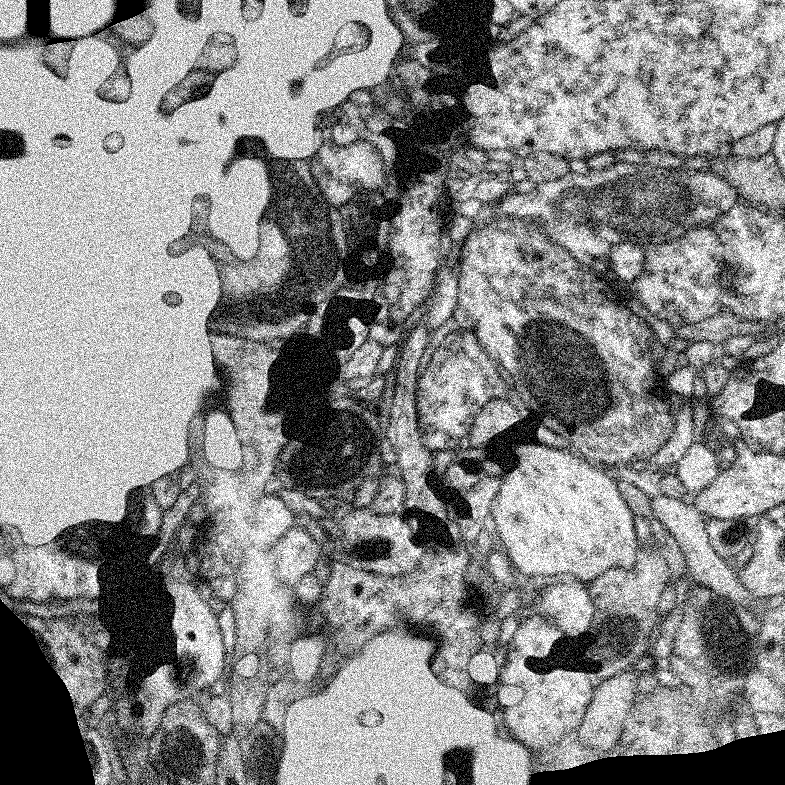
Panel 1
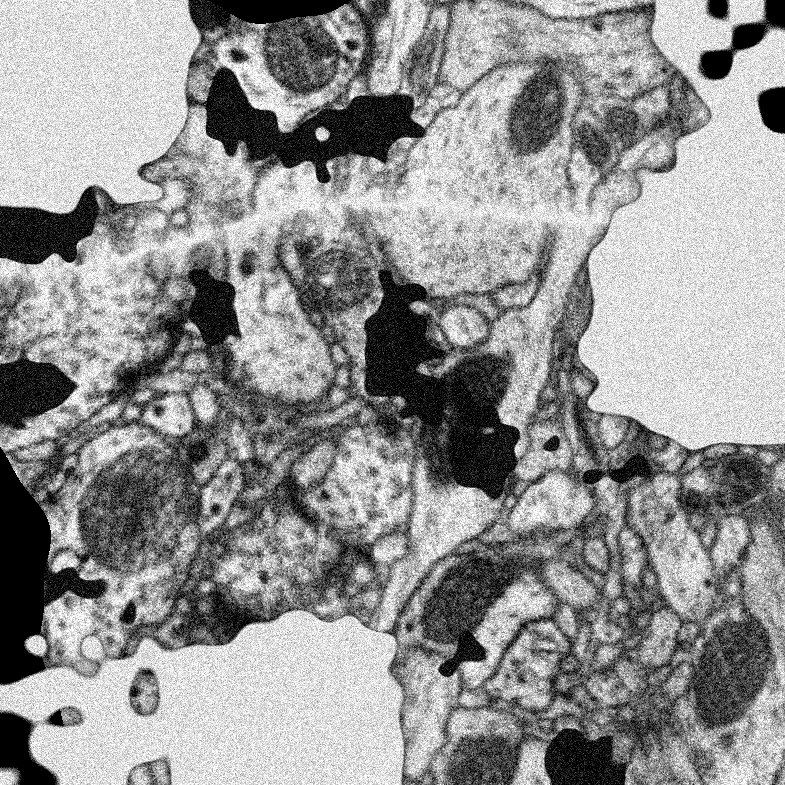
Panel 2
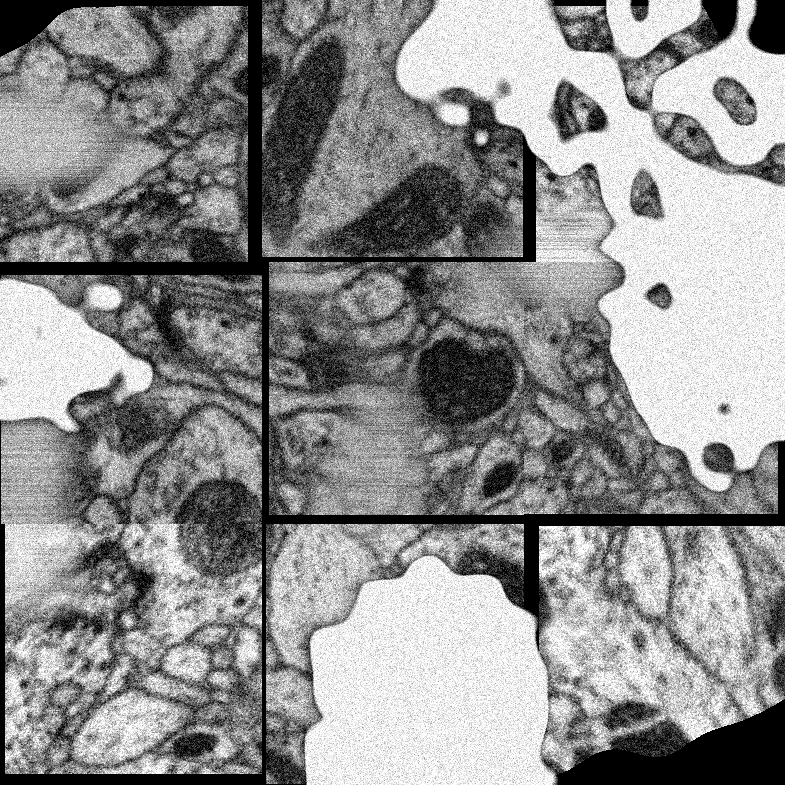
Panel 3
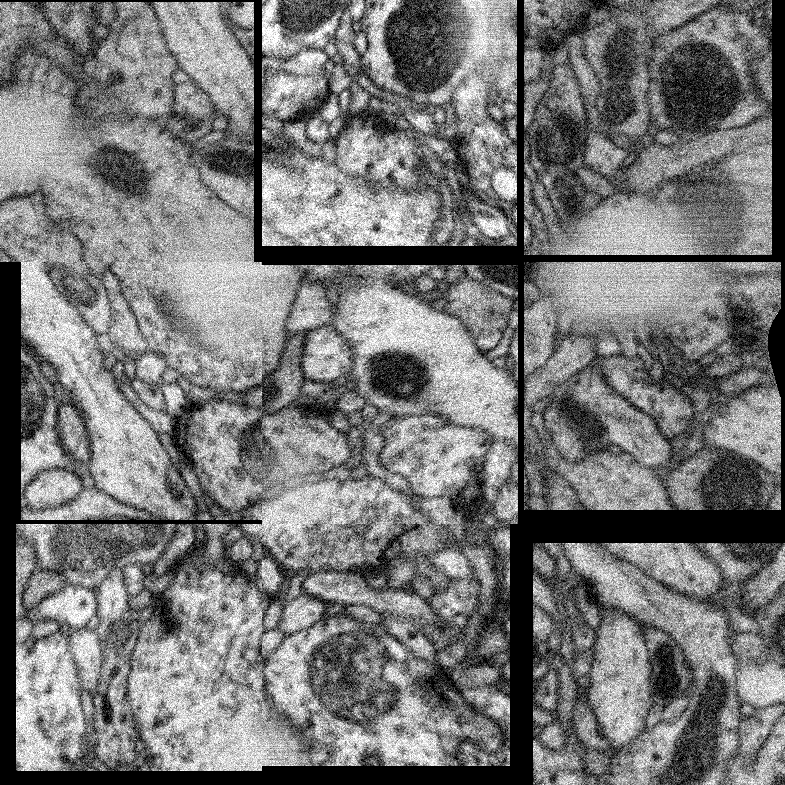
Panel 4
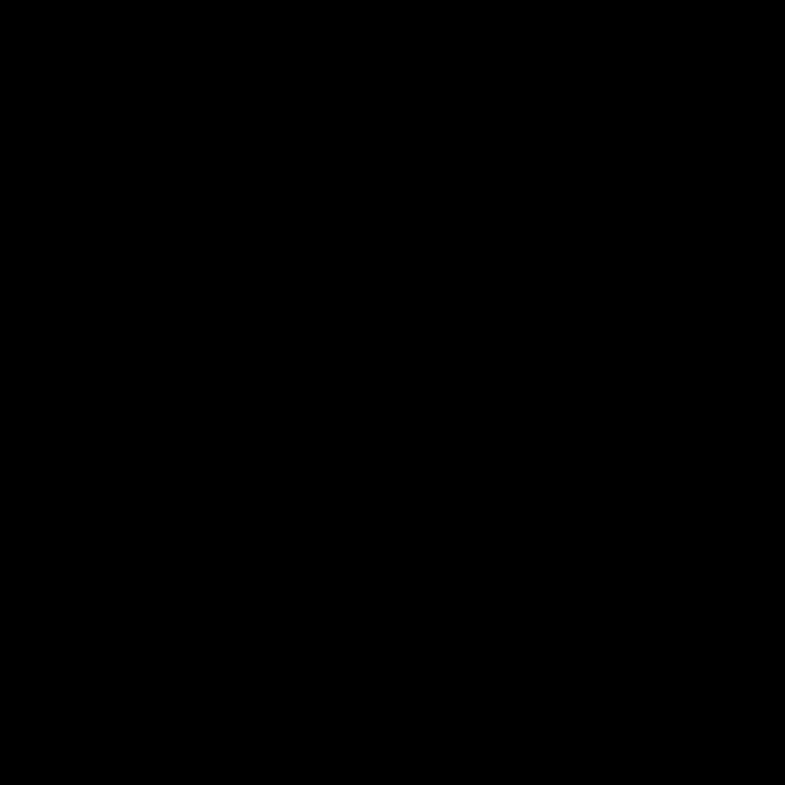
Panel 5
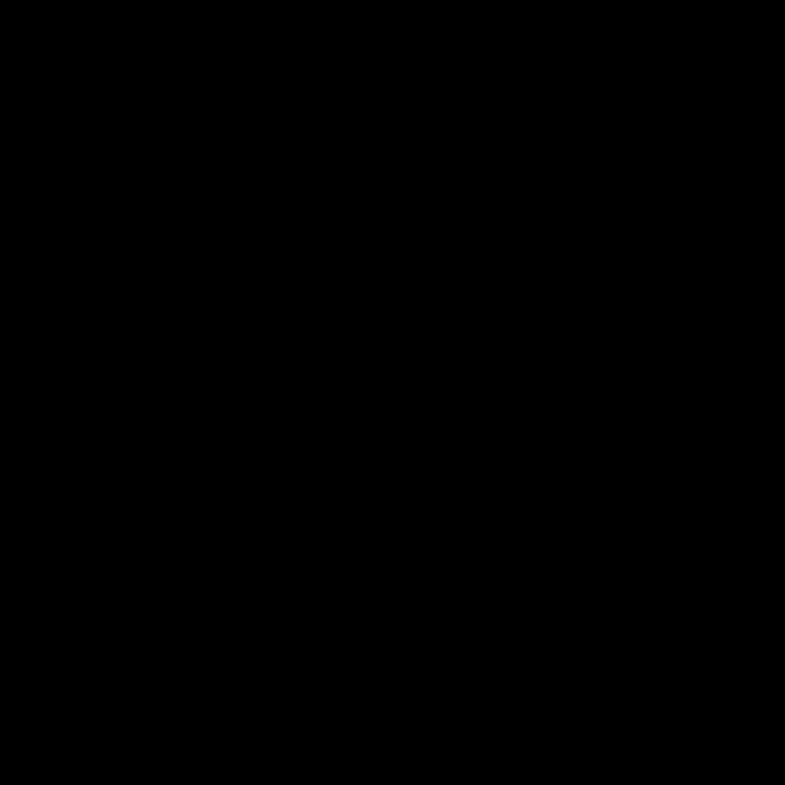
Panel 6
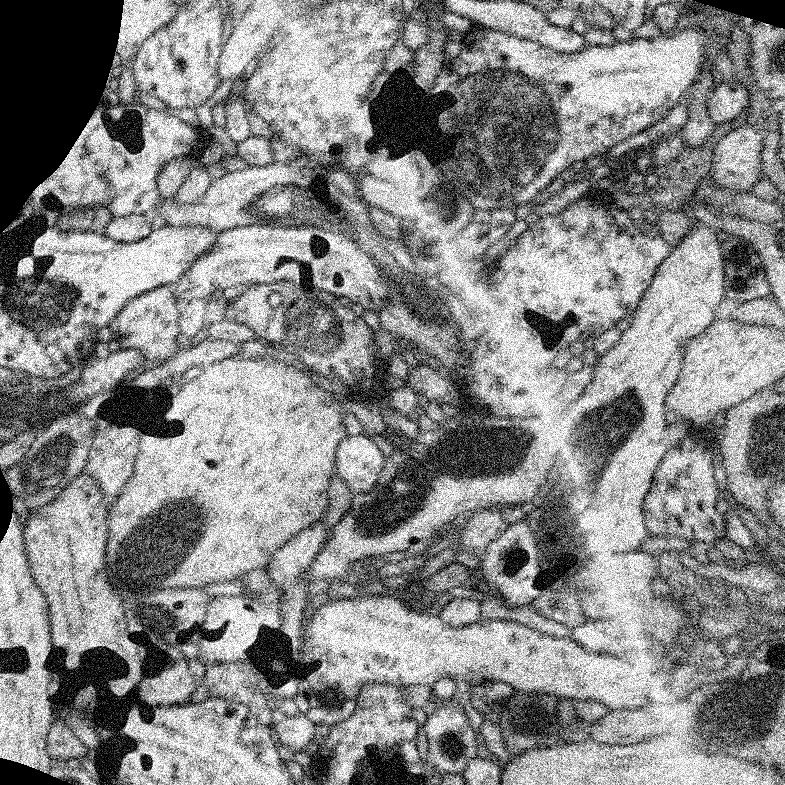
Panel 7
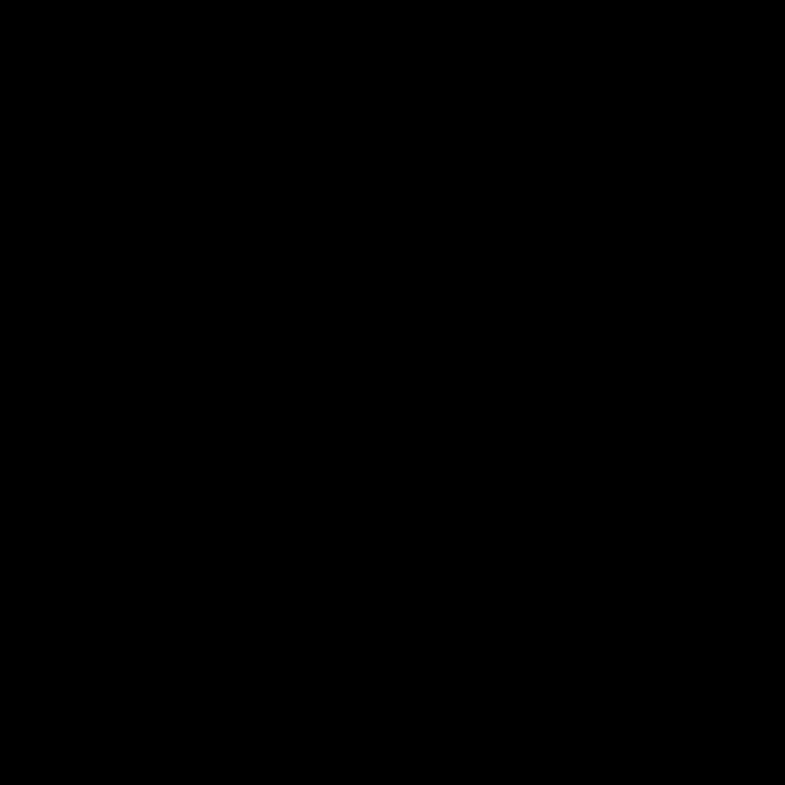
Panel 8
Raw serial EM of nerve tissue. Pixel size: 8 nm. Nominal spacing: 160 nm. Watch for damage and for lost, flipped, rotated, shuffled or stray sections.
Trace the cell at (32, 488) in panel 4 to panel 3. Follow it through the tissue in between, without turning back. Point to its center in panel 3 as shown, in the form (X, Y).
(43, 73)

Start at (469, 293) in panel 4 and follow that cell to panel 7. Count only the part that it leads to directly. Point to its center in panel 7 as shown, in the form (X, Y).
(485, 525)

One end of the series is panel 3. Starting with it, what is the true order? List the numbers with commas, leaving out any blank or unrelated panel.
3, 1, 4, 2, 7

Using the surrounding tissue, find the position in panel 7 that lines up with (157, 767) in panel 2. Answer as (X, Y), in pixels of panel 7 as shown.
(740, 127)

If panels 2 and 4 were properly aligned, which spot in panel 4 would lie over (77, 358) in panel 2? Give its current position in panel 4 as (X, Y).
(217, 684)

